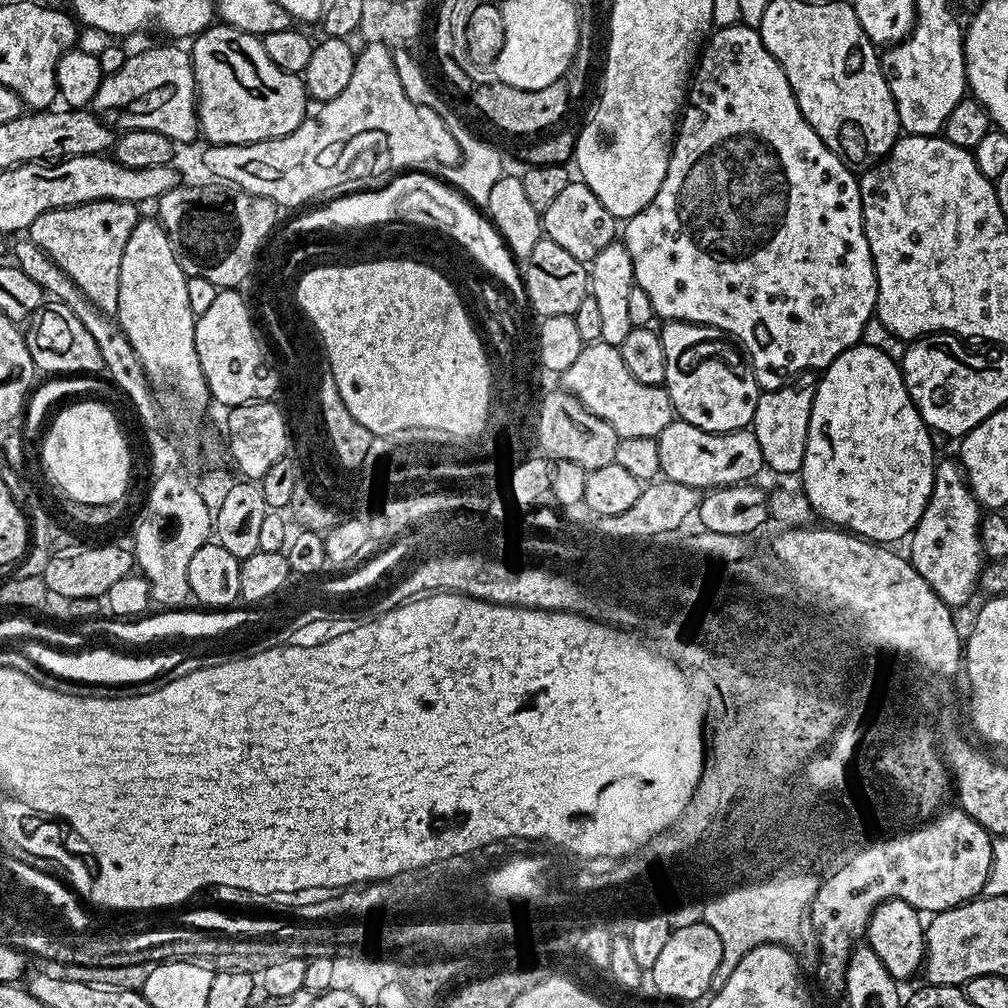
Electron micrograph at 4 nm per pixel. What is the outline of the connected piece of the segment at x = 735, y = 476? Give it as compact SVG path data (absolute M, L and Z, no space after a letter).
M673 418L670 426L662 430L658 437L658 459L661 460L660 467L663 479L673 480L697 490L713 490L715 488L726 488L730 484L742 484L755 481L760 468L765 467L762 458L762 446L758 446L758 438L750 430L739 432L707 432L698 430L698 426L690 426L690 422Z

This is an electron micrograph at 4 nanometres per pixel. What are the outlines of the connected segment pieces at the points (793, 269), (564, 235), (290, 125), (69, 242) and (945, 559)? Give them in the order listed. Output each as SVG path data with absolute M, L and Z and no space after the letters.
M744 23L716 28L709 35L692 74L666 178L662 178L658 194L654 194L645 208L623 221L622 243L634 266L635 287L644 291L649 306L661 316L661 321L680 320L684 324L703 324L706 328L717 328L743 349L751 367L761 373L799 374L827 368L830 362L834 362L834 358L838 358L838 354L861 343L866 322L873 319L876 311L876 271L864 233L857 173L834 155L824 145L822 138L818 138L818 134L814 134L810 122L806 122L806 118L802 118L802 110L798 110L798 102L790 90L790 82L786 82L782 66L778 66L770 50L766 50L759 31Z
M576 178L558 193L551 206L546 206L542 213L542 232L547 239L558 242L562 250L574 254L574 258L591 262L617 239L618 221L606 206L602 206L602 202L598 202L598 194Z
M223 22L213 23L204 29L199 36L195 37L190 44L190 55L192 57L192 69L194 70L194 78L196 79L196 99L198 101L198 115L200 117L199 135L208 139L209 145L214 144L253 144L254 142L262 142L263 140L273 140L274 138L282 138L288 136L298 125L309 115L310 97L306 89L304 89L303 79L297 73L287 72L278 66L274 66L274 62L270 62L270 54L266 54L264 42L261 37L251 36L237 28L231 28L230 25Z
M99 200L73 208L59 208L46 214L38 214L38 218L34 218L34 222L28 227L27 235L73 280L74 286L94 307L105 314L112 314L118 306L118 274L122 266L122 250L126 250L126 242L130 242L130 234L138 219L136 212L137 205L121 200Z
M941 459L936 465L934 482L926 510L918 518L910 533L912 552L910 559L914 570L926 578L926 582L942 598L942 602L953 610L959 610L975 592L982 571L982 549L980 547L980 522L982 509L964 478L964 469L955 459Z

